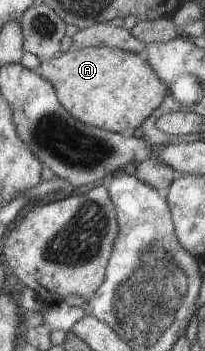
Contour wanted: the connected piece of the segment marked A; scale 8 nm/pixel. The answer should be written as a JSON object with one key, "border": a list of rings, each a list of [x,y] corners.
{"border":[[[99,46],[70,49],[43,61],[36,73],[53,84],[63,108],[85,124],[130,135],[167,98],[169,88],[139,53]]]}

